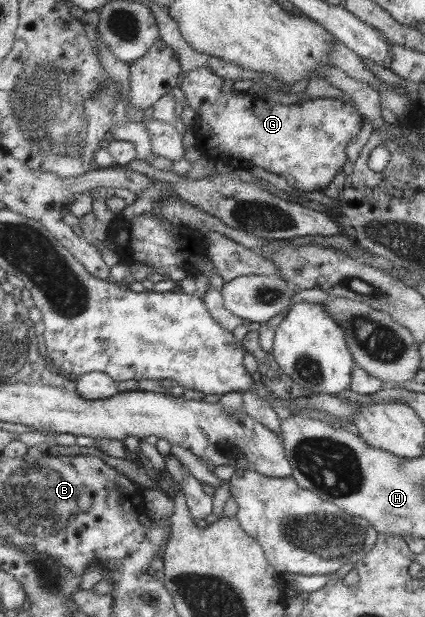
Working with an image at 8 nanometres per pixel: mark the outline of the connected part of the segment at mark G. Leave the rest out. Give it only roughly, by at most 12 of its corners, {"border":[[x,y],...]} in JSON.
{"border":[[203,66],[179,85],[193,147],[303,192],[342,170],[360,129],[346,102],[270,104],[220,90]]}

